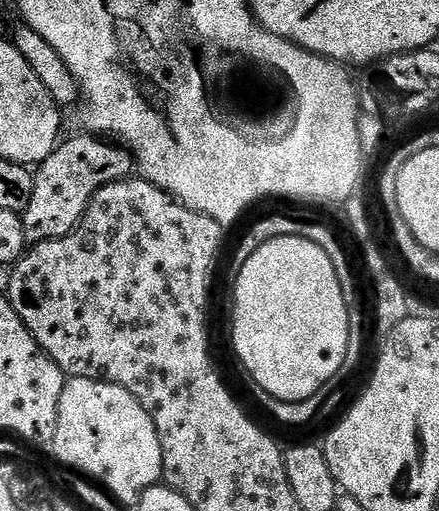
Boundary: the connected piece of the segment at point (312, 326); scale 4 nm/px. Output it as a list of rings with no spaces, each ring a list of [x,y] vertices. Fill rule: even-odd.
[[[282,236],[265,242],[249,258],[249,262],[238,265],[239,277],[235,280],[235,321],[231,324],[231,340],[235,343],[235,352],[243,363],[244,373],[256,380],[262,389],[267,390],[273,398],[283,400],[285,403],[301,403],[310,396],[317,394],[341,370],[349,350],[349,310],[345,302],[345,294],[341,290],[341,282],[337,278],[337,270],[333,270],[333,262],[329,262],[329,254],[321,250],[318,239],[306,236]]]

